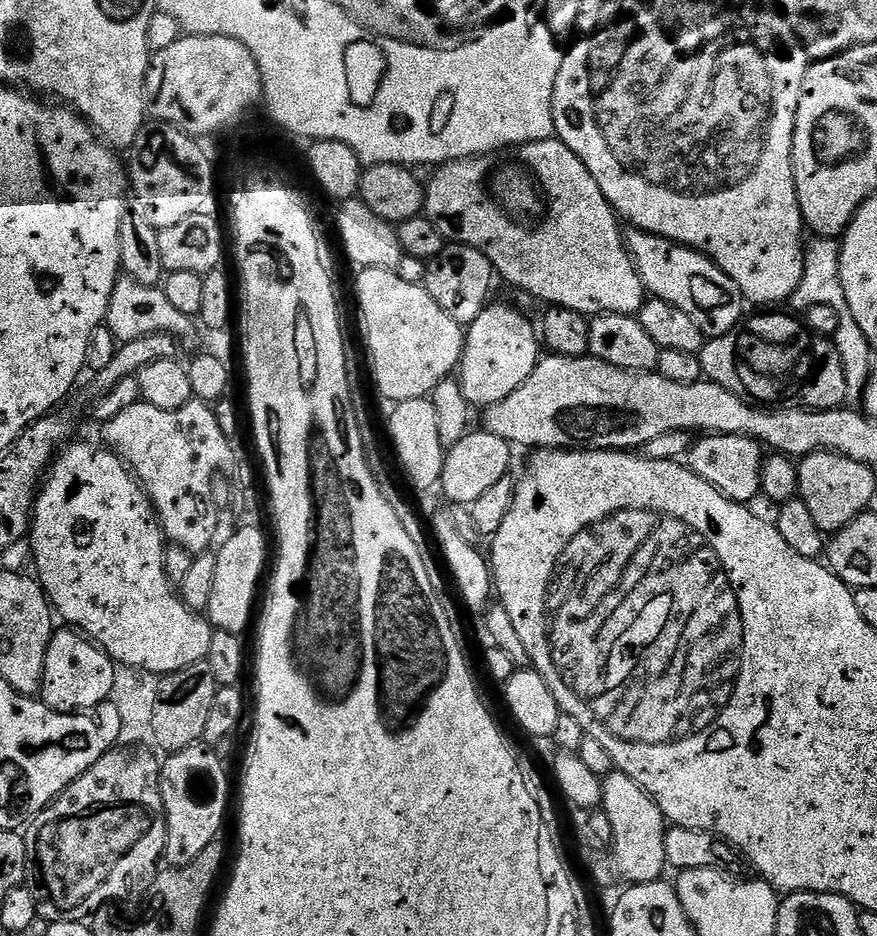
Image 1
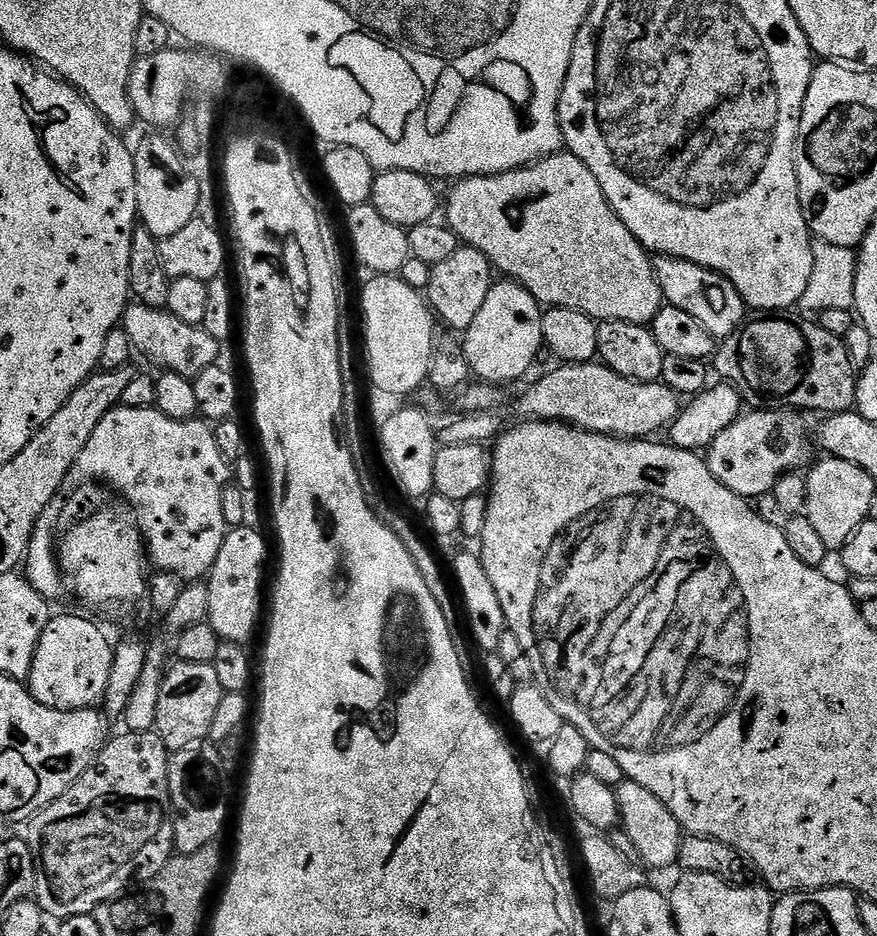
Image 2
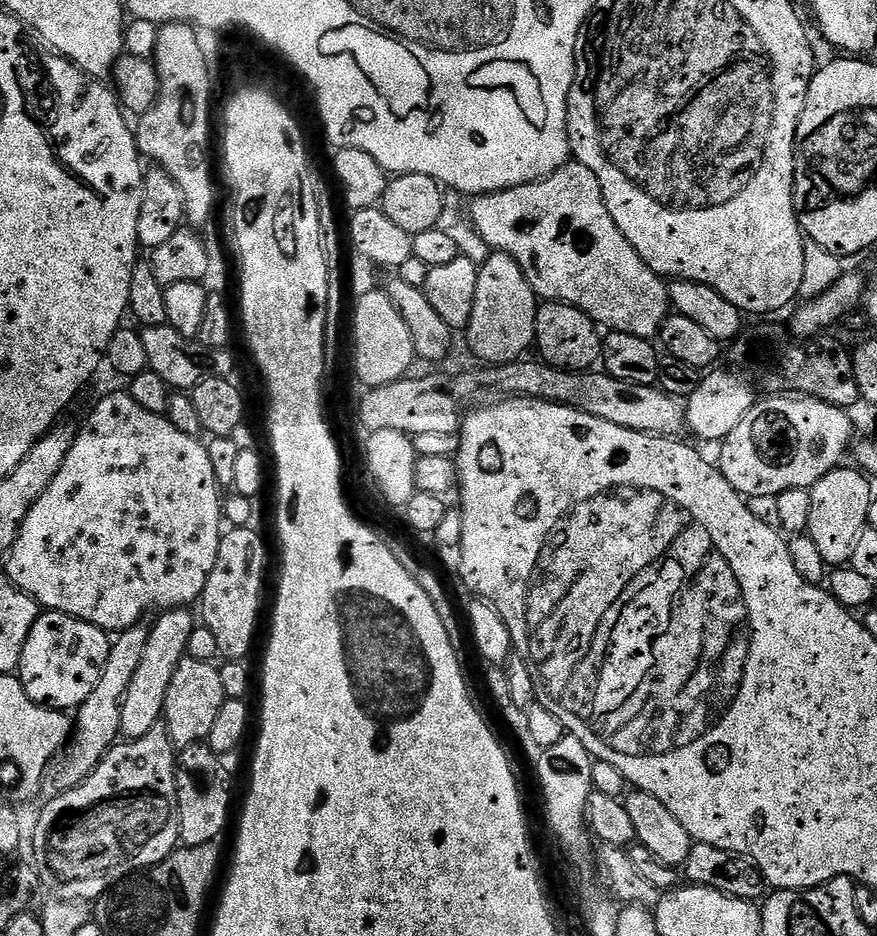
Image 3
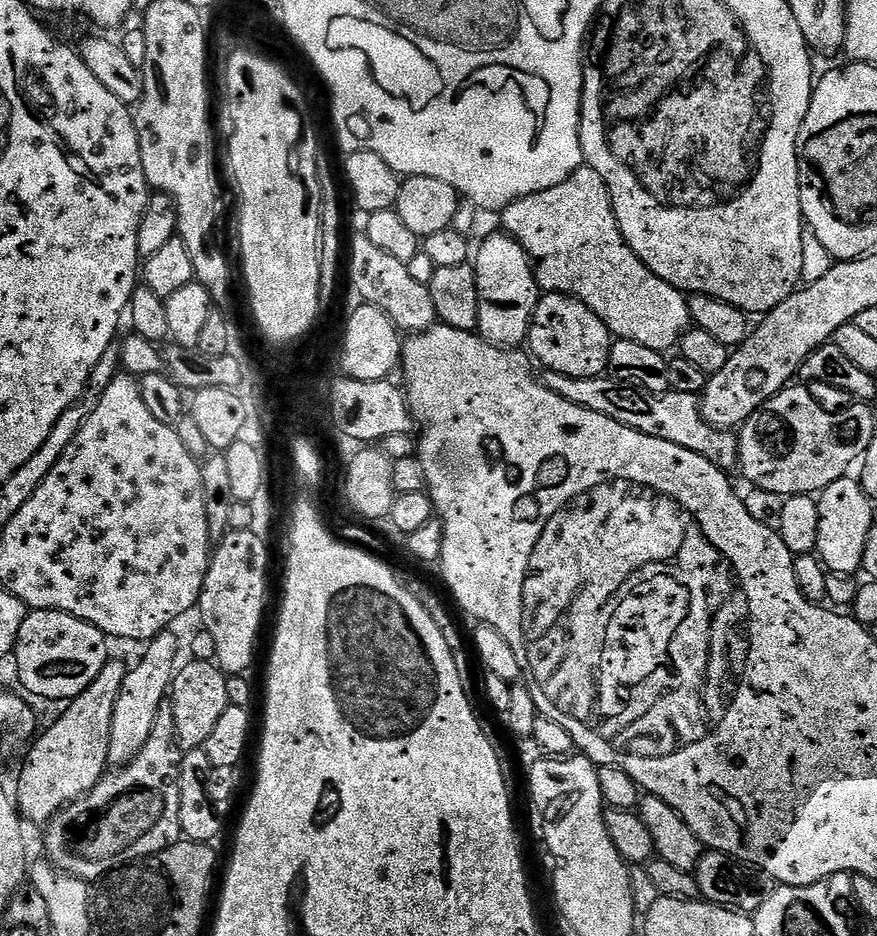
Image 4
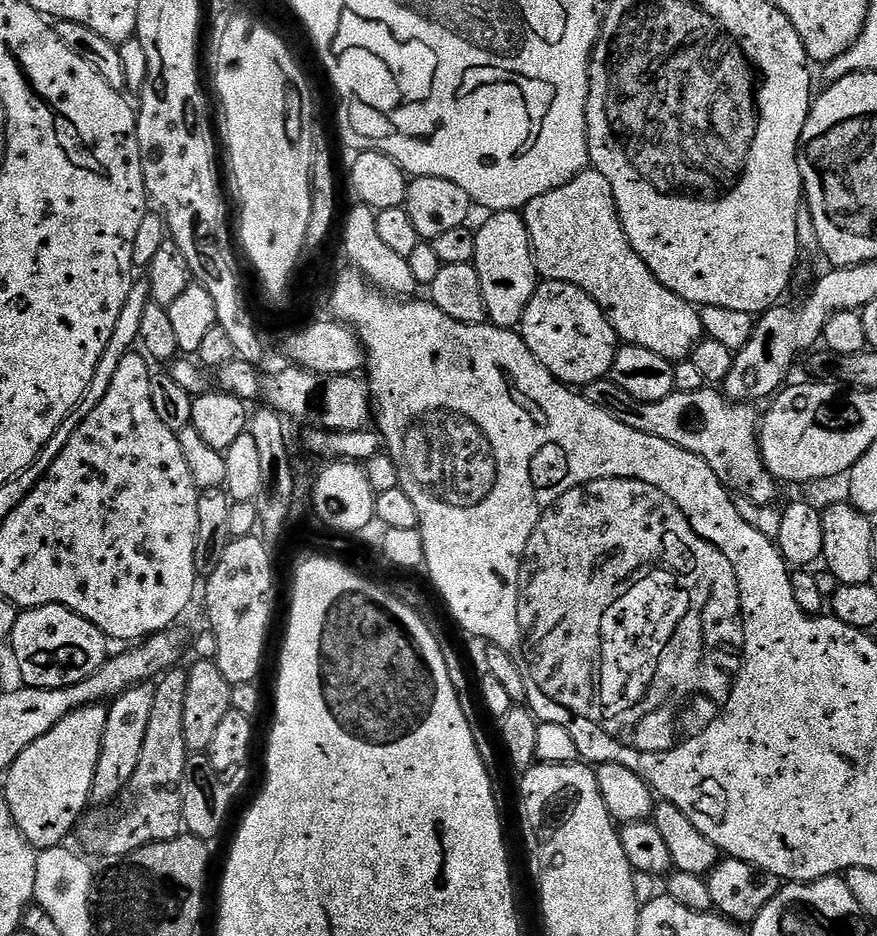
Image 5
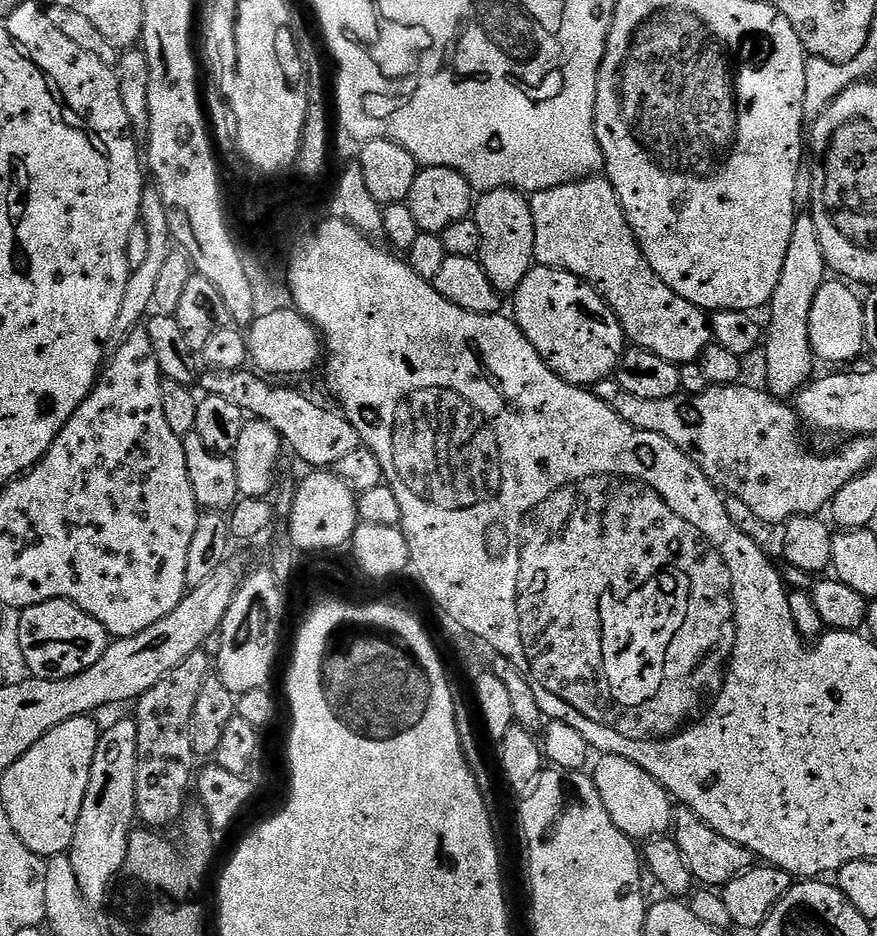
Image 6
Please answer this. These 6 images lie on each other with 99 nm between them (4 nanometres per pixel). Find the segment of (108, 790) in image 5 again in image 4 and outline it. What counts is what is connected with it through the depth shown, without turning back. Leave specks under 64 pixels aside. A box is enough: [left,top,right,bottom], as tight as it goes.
[108,631,180,766]

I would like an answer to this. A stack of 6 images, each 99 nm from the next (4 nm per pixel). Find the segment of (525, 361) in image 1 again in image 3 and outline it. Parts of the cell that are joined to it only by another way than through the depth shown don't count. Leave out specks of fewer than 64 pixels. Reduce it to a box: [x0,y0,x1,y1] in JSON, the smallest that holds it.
[466,251,538,366]

